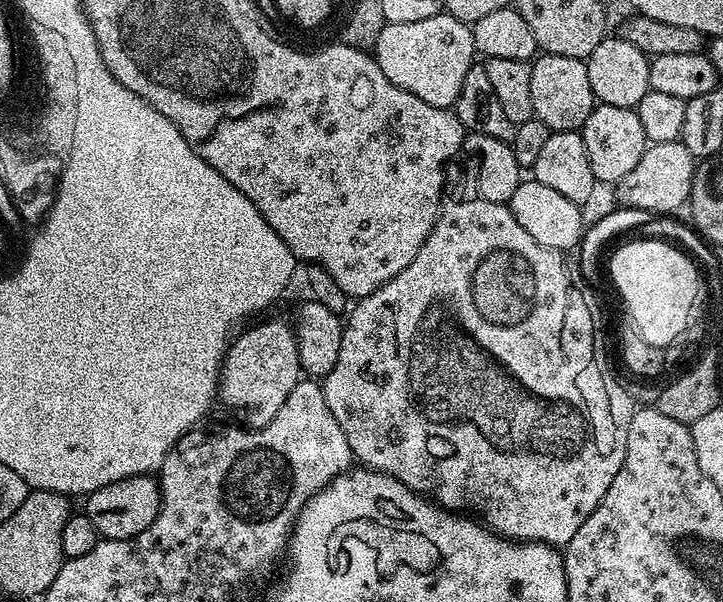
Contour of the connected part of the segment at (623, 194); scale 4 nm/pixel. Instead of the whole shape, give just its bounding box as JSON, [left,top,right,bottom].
[614,140,698,214]

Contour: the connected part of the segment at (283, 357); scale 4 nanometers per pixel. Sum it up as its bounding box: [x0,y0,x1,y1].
[218,320,302,428]

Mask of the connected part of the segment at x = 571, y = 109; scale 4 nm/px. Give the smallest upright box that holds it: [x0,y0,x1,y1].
[530,54,598,132]

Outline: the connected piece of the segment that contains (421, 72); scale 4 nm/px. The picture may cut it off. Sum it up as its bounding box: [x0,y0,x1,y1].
[374,14,478,108]

